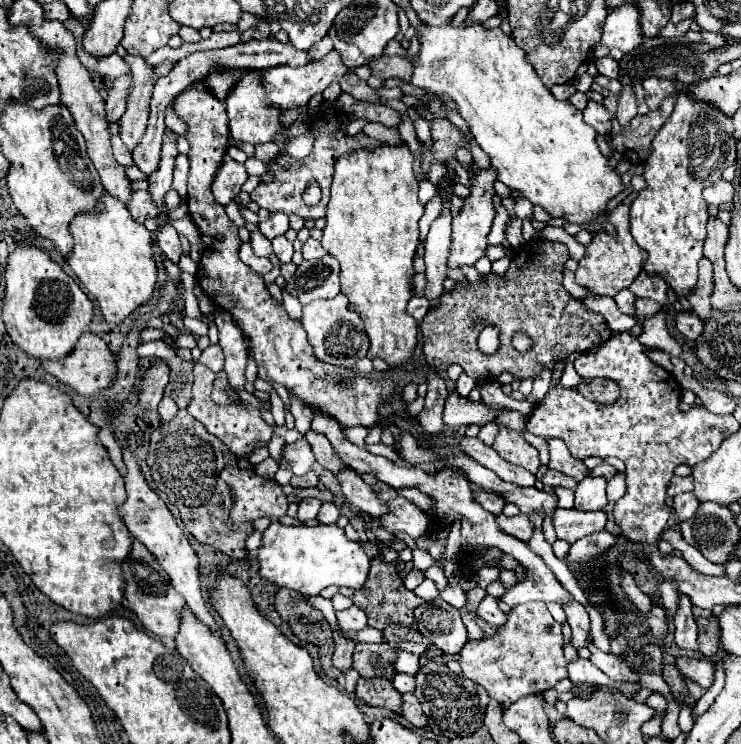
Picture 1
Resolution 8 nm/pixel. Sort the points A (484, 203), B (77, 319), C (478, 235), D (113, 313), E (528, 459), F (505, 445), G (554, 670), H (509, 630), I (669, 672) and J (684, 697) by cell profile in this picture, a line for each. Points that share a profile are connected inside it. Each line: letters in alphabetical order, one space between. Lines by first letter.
A C
B
D
E F
G H
I J

